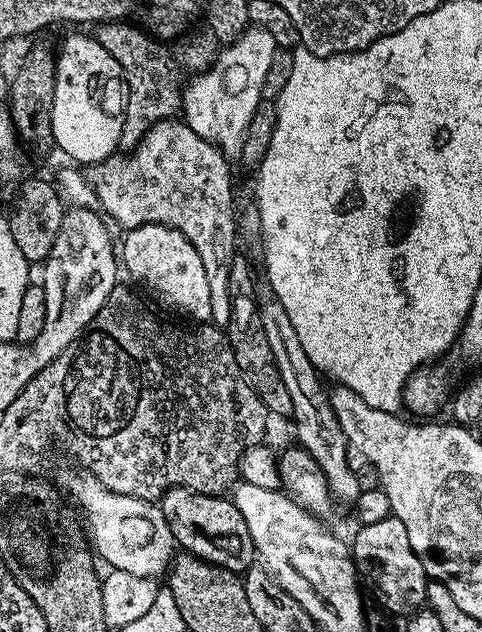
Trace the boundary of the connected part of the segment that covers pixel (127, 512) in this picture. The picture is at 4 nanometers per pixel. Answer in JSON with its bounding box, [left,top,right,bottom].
[59,470,178,579]

